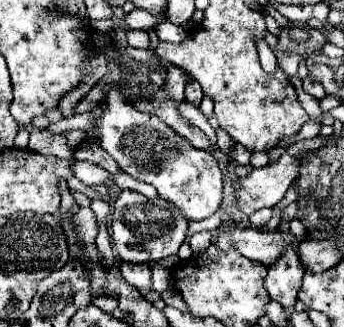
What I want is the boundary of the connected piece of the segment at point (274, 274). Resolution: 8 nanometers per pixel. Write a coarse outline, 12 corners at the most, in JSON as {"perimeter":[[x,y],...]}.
{"perimeter":[[293,251],[269,267],[265,289],[291,311],[305,269]]}

